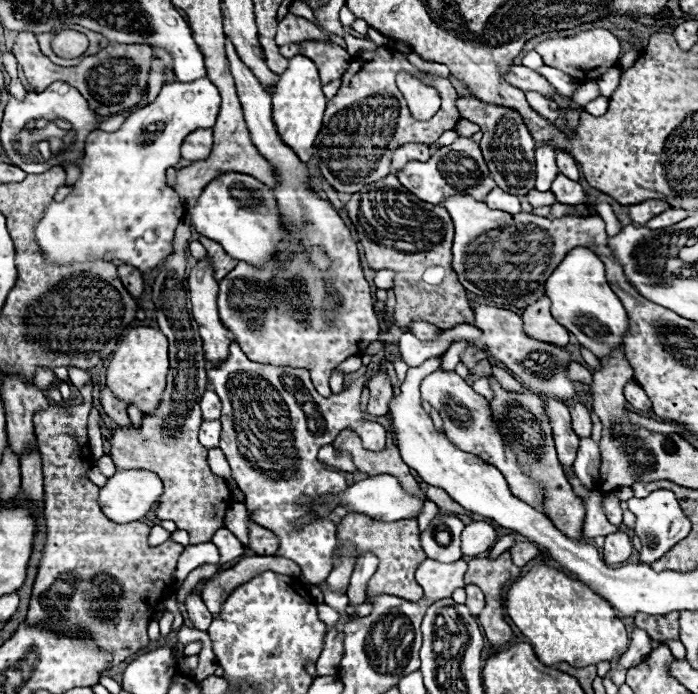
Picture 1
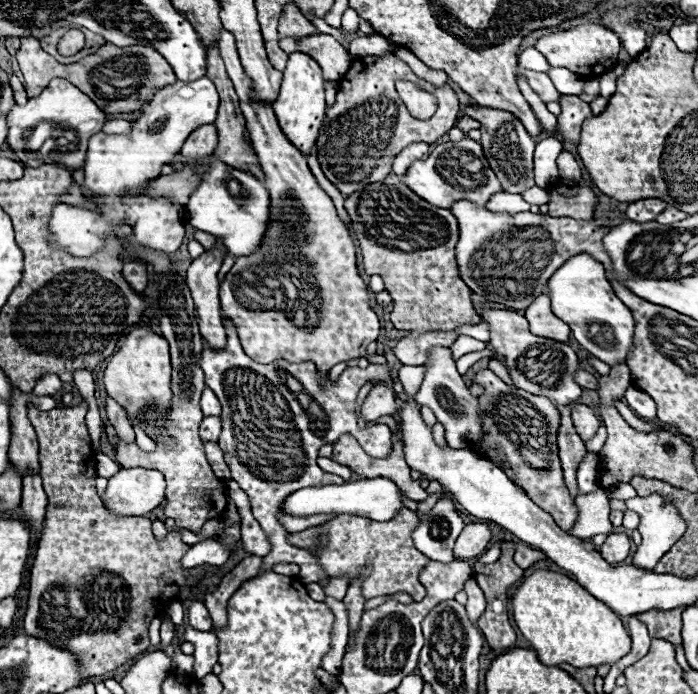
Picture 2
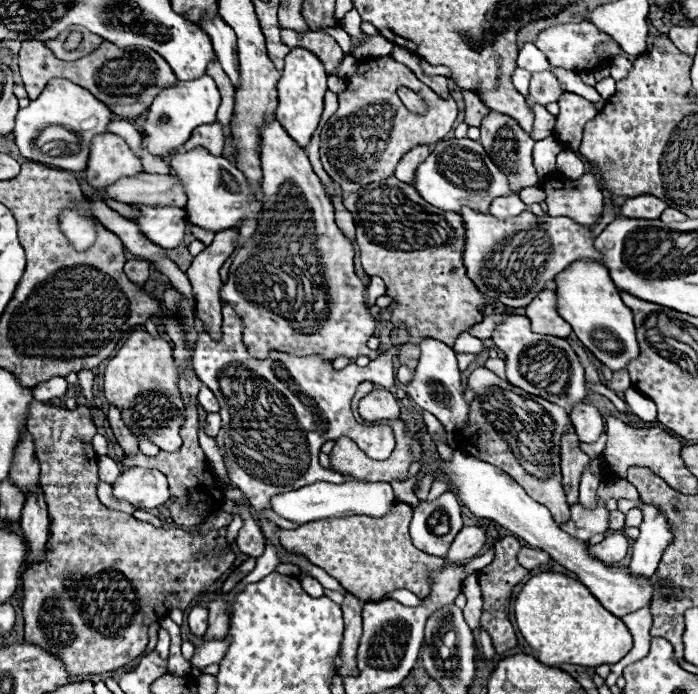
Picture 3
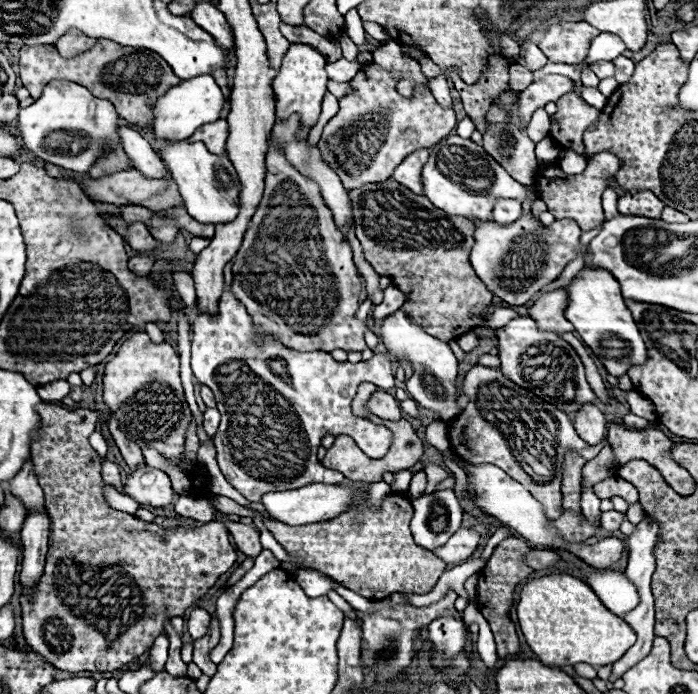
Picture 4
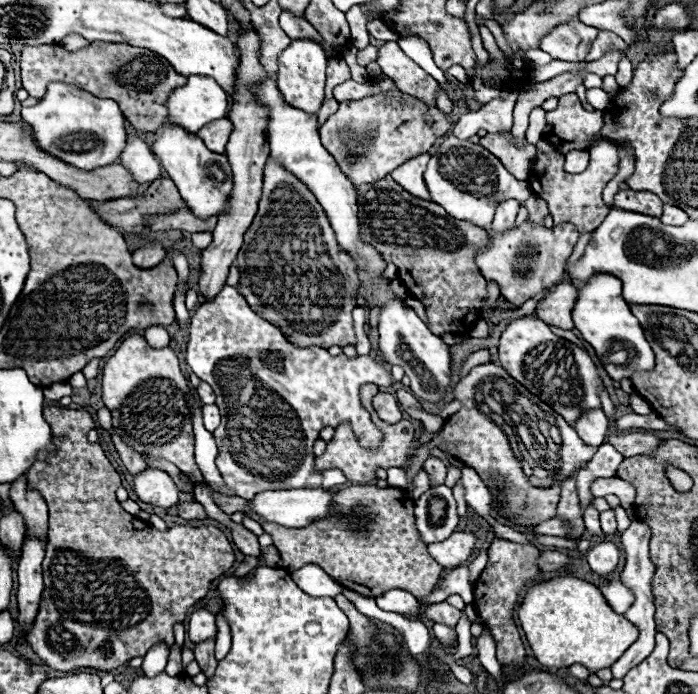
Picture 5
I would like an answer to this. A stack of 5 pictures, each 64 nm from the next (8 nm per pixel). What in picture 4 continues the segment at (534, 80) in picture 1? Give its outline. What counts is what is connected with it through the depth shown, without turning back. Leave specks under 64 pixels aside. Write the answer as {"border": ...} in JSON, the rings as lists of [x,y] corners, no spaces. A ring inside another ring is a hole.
{"border":[[[546,76],[544,80],[532,82],[526,90],[518,94],[518,116],[520,128],[526,128],[536,108],[546,106],[546,102],[556,102],[560,96],[574,90],[574,82],[568,76]]]}

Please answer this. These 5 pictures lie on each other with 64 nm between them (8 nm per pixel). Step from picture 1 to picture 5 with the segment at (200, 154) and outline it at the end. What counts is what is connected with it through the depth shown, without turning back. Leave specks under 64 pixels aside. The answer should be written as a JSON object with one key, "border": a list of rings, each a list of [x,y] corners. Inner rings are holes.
{"border":[[[222,118],[222,120],[216,120],[212,124],[206,124],[196,134],[206,142],[206,146],[212,152],[224,154],[226,152],[226,142],[230,138],[230,132],[232,132],[232,122],[228,118]]]}

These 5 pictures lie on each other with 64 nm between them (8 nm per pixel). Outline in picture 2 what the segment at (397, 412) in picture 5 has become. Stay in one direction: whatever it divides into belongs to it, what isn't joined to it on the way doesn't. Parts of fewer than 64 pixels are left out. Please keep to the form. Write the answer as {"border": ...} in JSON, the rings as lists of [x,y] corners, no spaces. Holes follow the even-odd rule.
{"border":[[[374,382],[374,388],[362,402],[362,408],[360,408],[362,418],[368,422],[374,422],[382,416],[394,416],[396,412],[398,412],[398,404],[396,404],[396,394],[392,392],[392,388],[386,384]]]}

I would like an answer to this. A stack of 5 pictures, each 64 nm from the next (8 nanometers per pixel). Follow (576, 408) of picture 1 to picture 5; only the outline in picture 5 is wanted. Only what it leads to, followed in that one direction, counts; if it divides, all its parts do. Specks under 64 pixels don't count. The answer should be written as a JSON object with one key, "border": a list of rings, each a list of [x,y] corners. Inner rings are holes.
{"border":[[[592,410],[592,412],[584,414],[576,422],[574,428],[576,428],[578,436],[588,446],[600,446],[600,444],[604,444],[604,438],[606,438],[606,432],[608,432],[608,418],[602,410]]]}

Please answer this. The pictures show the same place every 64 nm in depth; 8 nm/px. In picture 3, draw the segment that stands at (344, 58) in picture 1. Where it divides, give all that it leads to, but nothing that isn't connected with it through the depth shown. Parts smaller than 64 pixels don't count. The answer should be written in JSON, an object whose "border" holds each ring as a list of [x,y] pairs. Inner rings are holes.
{"border":[[[282,28],[280,34],[282,34],[282,42],[288,44],[290,48],[300,46],[300,48],[306,48],[306,50],[314,52],[324,62],[328,74],[334,74],[338,64],[344,58],[344,52],[338,46],[338,42],[332,36],[328,36],[326,32],[312,32],[312,30],[296,32],[296,30]]]}

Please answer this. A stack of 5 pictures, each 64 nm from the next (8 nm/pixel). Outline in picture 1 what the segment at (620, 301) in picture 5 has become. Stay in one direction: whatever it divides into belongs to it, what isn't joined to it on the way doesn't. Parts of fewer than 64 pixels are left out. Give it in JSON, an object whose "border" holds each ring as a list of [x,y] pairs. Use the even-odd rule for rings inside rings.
{"border":[[[574,248],[546,280],[546,296],[552,300],[552,316],[566,326],[578,342],[598,358],[606,358],[624,346],[628,314],[604,278],[602,260],[588,248]]]}

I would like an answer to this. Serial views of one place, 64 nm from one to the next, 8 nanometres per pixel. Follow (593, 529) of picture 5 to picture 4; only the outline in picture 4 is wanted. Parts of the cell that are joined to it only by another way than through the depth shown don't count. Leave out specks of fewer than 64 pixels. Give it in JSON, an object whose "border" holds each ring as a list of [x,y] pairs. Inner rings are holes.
{"border":[[[586,488],[582,492],[582,514],[586,516],[586,520],[596,522],[596,518],[600,516],[600,500],[596,498],[596,494],[592,492],[592,488]]]}

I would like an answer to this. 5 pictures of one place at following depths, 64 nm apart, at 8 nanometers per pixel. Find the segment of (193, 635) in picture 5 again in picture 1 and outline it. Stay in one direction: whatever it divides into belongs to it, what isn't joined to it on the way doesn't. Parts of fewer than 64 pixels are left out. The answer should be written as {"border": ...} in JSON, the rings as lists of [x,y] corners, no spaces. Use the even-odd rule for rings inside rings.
{"border":[[[190,594],[188,598],[186,598],[186,610],[188,610],[188,616],[190,616],[190,622],[194,624],[194,628],[198,628],[198,630],[208,630],[208,626],[210,626],[210,622],[212,622],[212,614],[208,612],[208,608],[204,606],[204,602],[202,602],[202,598],[200,596],[196,596],[196,594]]]}

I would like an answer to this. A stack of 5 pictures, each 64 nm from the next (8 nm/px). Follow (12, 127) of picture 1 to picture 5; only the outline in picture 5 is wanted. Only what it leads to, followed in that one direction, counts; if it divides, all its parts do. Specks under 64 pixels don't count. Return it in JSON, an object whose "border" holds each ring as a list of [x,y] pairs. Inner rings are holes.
{"border":[[[52,82],[48,86],[46,96],[38,102],[38,106],[28,106],[28,108],[22,106],[21,117],[32,126],[36,142],[44,148],[44,151],[82,170],[114,164],[126,146],[124,116],[120,114],[118,104],[108,98],[96,98],[90,92],[72,84]],[[68,134],[92,134],[94,138],[98,138],[98,146],[90,152],[80,152],[80,154],[66,152],[62,149],[61,138],[66,138]]]}

